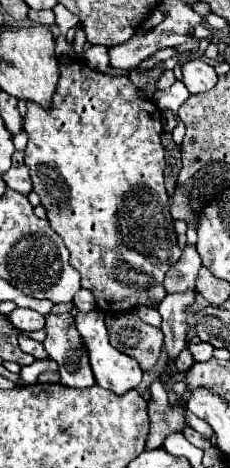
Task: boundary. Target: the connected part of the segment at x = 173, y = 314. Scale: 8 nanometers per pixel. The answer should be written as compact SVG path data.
M194 291L166 295L158 307L162 315L162 333L168 357L174 359L186 347L186 333L188 333L188 319L186 309L194 303Z

